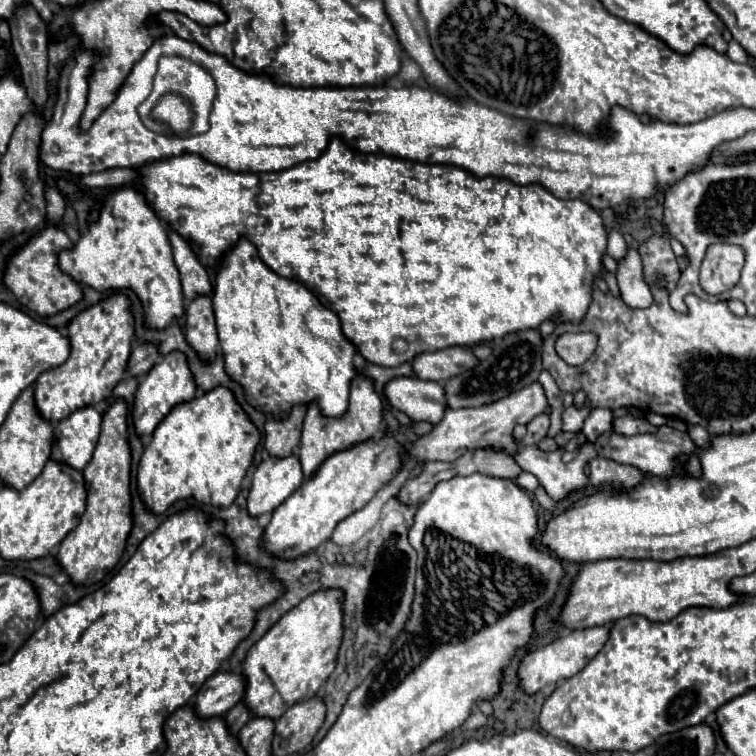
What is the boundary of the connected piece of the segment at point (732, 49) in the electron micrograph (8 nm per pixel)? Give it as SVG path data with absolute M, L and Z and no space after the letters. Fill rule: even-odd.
M734 39L728 43L728 51L726 51L726 55L728 55L732 61L736 61L736 63L748 63L748 61L750 61L750 57L742 51L742 47L740 47Z

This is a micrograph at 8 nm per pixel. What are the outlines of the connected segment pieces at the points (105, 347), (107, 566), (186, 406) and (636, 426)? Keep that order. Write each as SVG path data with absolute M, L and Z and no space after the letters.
M116 291L96 305L84 309L70 321L68 339L72 349L66 363L42 373L36 379L36 407L48 421L64 419L72 411L86 405L96 405L112 395L112 389L126 373L134 341L134 315L130 311L130 299Z
M116 399L104 413L102 433L92 455L92 461L84 467L86 479L86 511L76 529L72 529L60 545L58 563L66 569L76 585L90 585L104 579L124 553L128 535L132 531L132 493L130 493L132 451L128 443L128 405L124 399Z
M214 387L212 391L206 391L204 395L194 397L192 401L176 405L156 427L150 445L144 449L144 455L138 463L138 491L148 509L152 509L154 513L164 513L176 499L184 497L194 497L196 501L206 505L228 507L234 503L240 491L242 479L252 463L258 443L260 431L240 407L234 393L226 387Z
M624 415L624 417L618 417L614 421L614 431L620 433L620 435L628 435L630 437L630 435L640 435L640 433L656 433L658 427L654 427L646 419Z

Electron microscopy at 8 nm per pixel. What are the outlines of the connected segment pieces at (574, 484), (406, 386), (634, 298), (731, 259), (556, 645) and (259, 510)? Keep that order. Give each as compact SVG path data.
M546 413L538 415L536 419L532 419L532 421L528 423L528 433L526 433L526 437L518 443L522 449L520 449L518 455L514 455L514 459L516 459L516 463L518 463L524 471L528 471L528 473L532 473L532 475L538 477L540 485L546 489L546 493L548 493L554 501L562 501L562 499L566 499L572 491L584 489L584 487L588 485L588 477L584 475L584 465L588 463L588 459L592 459L592 457L596 455L596 453L594 453L596 447L594 447L592 443L586 443L586 445L582 445L582 451L578 451L578 457L576 457L574 461L562 463L562 449L546 453L546 451L540 451L538 445L536 445L536 443L548 433L548 427L550 427L550 419L548 419Z
M416 377L392 379L384 389L390 405L406 413L412 421L440 423L448 403L444 403L444 387L436 381L422 381Z
M628 249L628 255L618 261L618 287L622 293L622 301L632 309L646 309L652 305L652 291L644 281L642 261L636 249Z
M714 243L708 247L702 271L700 285L706 293L718 295L732 289L740 281L740 271L744 267L744 249L732 243Z
M608 625L572 631L566 637L560 637L554 643L548 643L546 647L542 647L534 653L528 653L522 659L520 671L518 671L520 679L522 679L522 689L526 693L536 693L548 683L556 683L558 679L568 679L568 677L576 675L578 671L582 671L600 653L600 647L604 647L604 643L608 641L608 631L610 631Z
M296 455L284 459L268 457L268 461L262 461L254 473L248 495L248 513L260 517L262 513L274 511L300 487L302 481L304 473Z

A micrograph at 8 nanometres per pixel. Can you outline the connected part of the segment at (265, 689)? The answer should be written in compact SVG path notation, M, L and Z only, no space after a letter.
M316 591L316 595L308 595L288 611L246 655L244 661L244 677L246 677L246 697L244 701L258 717L278 719L288 707L302 703L314 697L320 687L326 683L330 673L336 669L338 649L344 639L344 607L340 607L340 591Z

